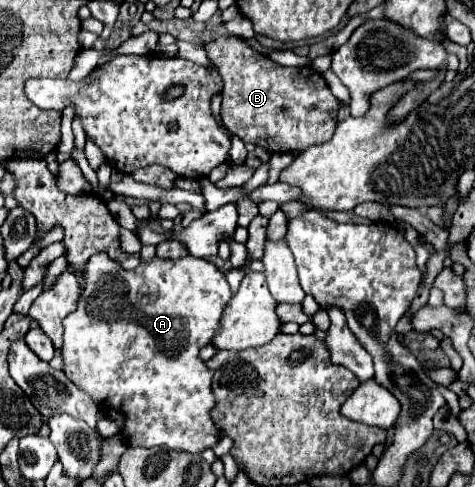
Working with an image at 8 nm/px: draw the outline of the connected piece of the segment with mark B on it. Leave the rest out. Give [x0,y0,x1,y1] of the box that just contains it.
[206,37,340,153]

